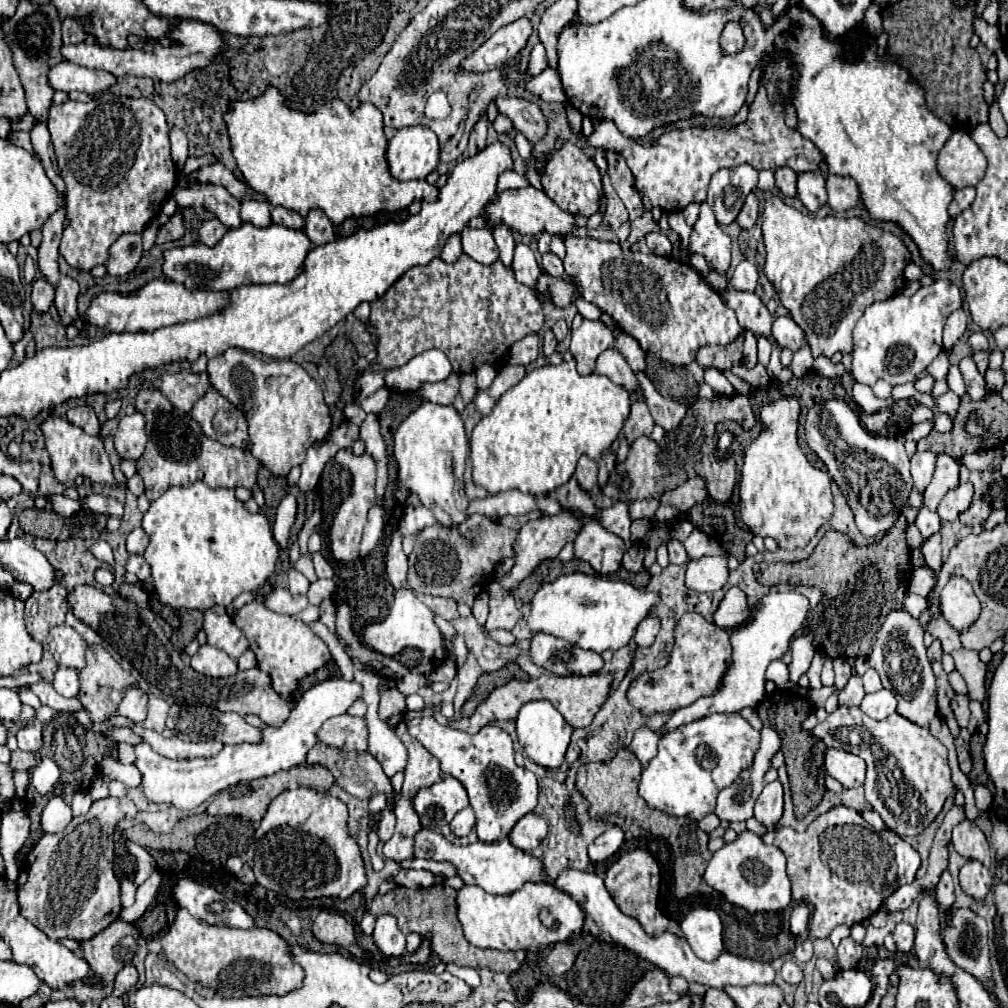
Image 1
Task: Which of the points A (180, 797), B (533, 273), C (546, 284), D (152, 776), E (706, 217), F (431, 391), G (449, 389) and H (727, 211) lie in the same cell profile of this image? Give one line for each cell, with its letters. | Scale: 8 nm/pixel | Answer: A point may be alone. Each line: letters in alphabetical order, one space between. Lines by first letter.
A D
B
C
E
F G
H

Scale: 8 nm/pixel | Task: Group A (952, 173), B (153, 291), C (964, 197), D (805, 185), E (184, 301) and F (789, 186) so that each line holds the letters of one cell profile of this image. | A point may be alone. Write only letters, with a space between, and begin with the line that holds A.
A
B E
C
D
F

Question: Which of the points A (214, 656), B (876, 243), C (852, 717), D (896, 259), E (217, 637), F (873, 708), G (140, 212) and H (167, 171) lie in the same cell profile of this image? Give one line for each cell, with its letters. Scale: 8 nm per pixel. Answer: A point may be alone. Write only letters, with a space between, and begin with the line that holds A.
A
B D
C
E
F
G H

